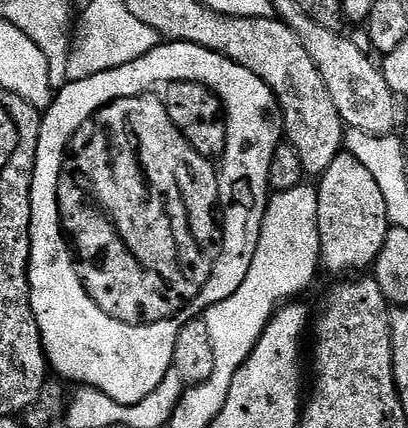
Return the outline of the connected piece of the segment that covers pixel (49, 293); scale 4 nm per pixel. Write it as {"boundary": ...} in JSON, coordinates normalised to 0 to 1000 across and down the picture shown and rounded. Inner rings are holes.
{"boundary":[[[387,98],[350,133],[311,152],[233,171],[233,180],[203,189],[172,189],[137,215],[125,248],[105,259],[76,432],[71,692],[118,855],[127,864],[132,857],[152,888],[228,904],[272,928],[272,937],[292,937],[292,946],[331,946],[380,918],[390,890],[422,860],[429,797],[449,759],[500,738],[517,708],[556,703],[596,666],[596,647],[605,647],[605,629],[625,610],[625,582],[635,582],[635,544],[664,463],[664,367],[674,367],[674,348],[691,332],[694,280],[676,217],[625,180],[615,161],[596,161],[596,152],[475,100]],[[392,194],[414,194],[404,203],[404,241],[375,222],[355,222]],[[500,369],[515,371],[532,400]],[[154,432],[201,437],[265,502],[316,589],[441,689],[444,701],[436,708],[223,703],[150,533],[140,453]],[[539,465],[544,530],[532,514]],[[490,680],[493,699],[463,699]]]}

